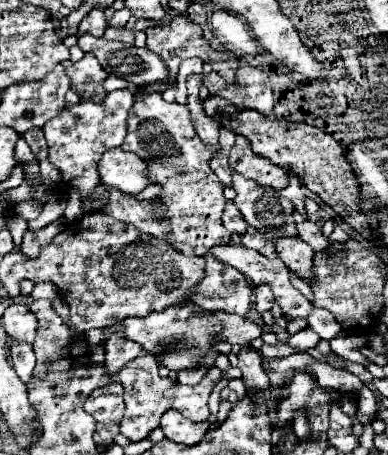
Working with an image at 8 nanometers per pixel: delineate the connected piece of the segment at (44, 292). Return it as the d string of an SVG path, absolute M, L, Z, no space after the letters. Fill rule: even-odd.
M38 283L32 289L32 299L54 299L58 295L58 289L52 287L50 283Z

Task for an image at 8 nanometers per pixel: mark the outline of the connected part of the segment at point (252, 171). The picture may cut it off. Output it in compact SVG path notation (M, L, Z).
M236 135L236 143L230 151L228 163L232 169L236 169L242 177L252 179L260 187L272 187L276 191L288 187L288 177L292 171L286 167L278 167L272 161L256 155L250 149L250 141L242 135Z

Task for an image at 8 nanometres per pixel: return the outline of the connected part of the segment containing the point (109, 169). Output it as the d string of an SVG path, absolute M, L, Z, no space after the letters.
M120 147L110 149L100 157L98 173L102 185L116 187L126 195L136 195L148 185L148 165Z

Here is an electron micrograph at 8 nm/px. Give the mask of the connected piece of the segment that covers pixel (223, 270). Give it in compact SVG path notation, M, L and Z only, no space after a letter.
M206 253L204 259L204 279L198 283L196 291L188 295L188 301L208 311L228 311L246 315L250 311L252 297L252 287L248 285L246 277L230 265L218 261L212 253Z

